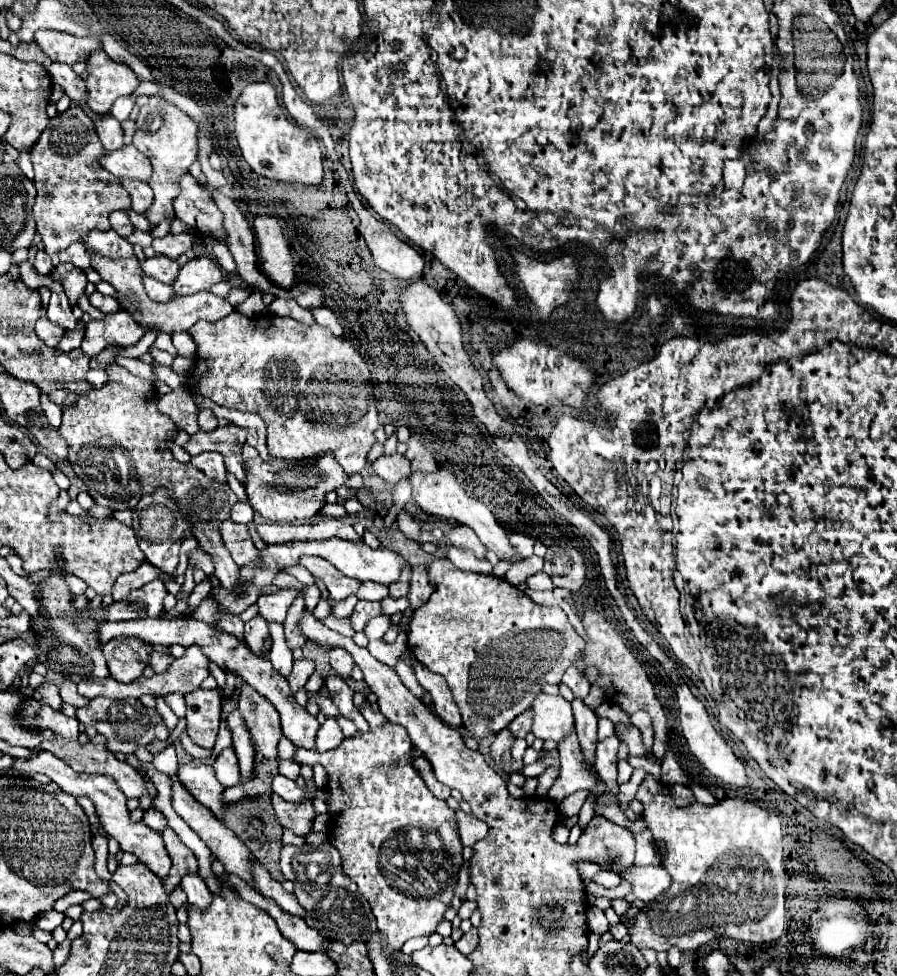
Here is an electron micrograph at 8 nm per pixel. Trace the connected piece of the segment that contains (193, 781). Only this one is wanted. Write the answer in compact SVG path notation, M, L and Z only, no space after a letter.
M184 763L178 767L178 781L184 785L184 789L188 789L188 793L192 793L196 801L208 807L216 817L222 817L224 787L216 779L212 765L194 767L192 763Z

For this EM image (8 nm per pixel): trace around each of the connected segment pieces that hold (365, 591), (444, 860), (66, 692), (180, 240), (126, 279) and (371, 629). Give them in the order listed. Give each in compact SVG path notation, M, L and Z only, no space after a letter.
M364 581L364 585L360 587L360 593L356 593L356 597L366 599L366 601L382 601L384 597L388 597L388 585Z
M386 721L380 727L370 727L366 733L358 731L354 737L346 737L332 751L318 753L299 748L294 755L298 764L320 764L328 771L326 803L332 817L332 833L328 841L340 851L344 873L348 873L360 887L360 893L370 901L386 951L400 951L410 937L428 937L436 931L452 903L458 871L462 867L464 845L460 841L456 813L426 787L420 771L412 765L412 749L406 729Z
M64 681L64 683L60 685L60 695L62 695L64 703L70 703L70 705L74 705L74 707L88 705L88 701L90 701L90 699L86 699L86 697L78 695L76 683L72 683L72 681Z
M188 231L178 233L178 235L168 233L168 235L162 237L162 239L156 237L156 239L152 241L152 249L154 249L156 253L160 253L160 255L178 259L182 253L186 253L188 249L192 249L192 243L194 243L194 239L192 239L192 235L190 235Z
M112 229L108 233L90 233L84 239L84 245L88 245L88 251L92 253L92 261L96 261L94 269L102 275L104 281L108 281L116 289L118 301L124 305L126 311L130 311L132 315L136 315L136 319L144 327L166 331L166 333L188 331L200 319L220 321L220 319L224 319L226 315L230 315L234 311L234 307L230 305L228 299L218 297L218 295L214 295L210 291L188 295L188 297L172 297L168 303L156 303L156 301L152 301L146 295L146 291L144 291L140 261L136 259L132 245L124 237L116 235Z
M378 615L366 623L364 633L368 639L382 639L384 633L388 631L388 627L390 627L390 615Z

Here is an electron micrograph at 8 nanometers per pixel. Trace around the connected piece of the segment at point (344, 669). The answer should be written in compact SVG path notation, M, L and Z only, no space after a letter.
M332 649L330 651L330 665L332 665L332 669L340 675L340 677L344 677L344 679L348 679L350 675L352 675L352 669L354 669L354 659L352 659L352 655L346 651L346 649Z

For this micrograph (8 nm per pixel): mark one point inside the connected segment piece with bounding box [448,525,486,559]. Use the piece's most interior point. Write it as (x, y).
(461, 536)

